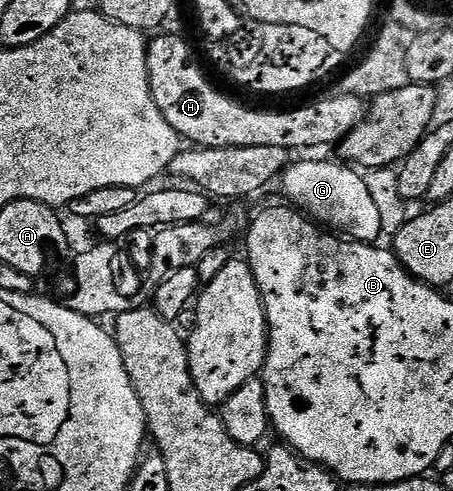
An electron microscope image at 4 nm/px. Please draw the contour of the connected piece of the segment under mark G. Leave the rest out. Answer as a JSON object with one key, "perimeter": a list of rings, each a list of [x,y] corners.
{"perimeter":[[[301,160],[298,164],[297,161],[290,163],[279,180],[279,185],[289,199],[286,201],[326,229],[336,230],[355,241],[380,241],[377,239],[383,236],[381,215],[369,189],[368,179],[356,167],[334,160]]]}

